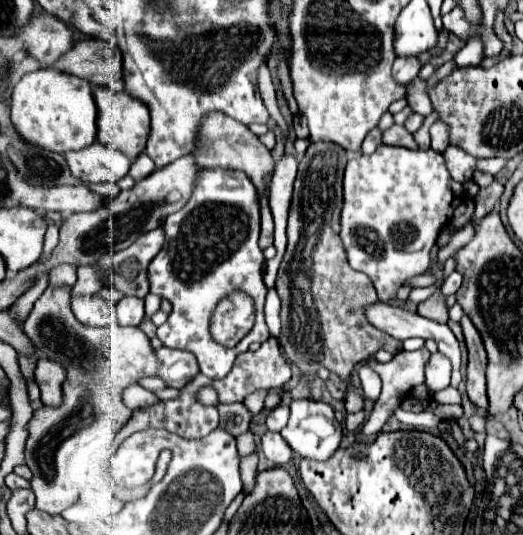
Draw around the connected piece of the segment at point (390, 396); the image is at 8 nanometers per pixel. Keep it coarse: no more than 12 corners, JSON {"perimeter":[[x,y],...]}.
{"perimeter":[[428,348],[400,350],[390,362],[368,358],[380,376],[364,440],[382,430],[388,416],[424,384]]}

